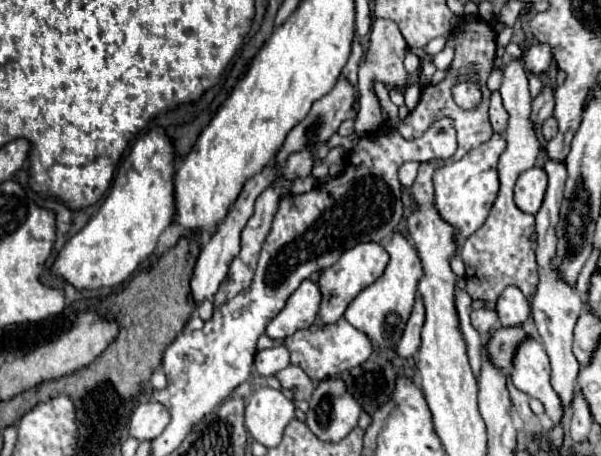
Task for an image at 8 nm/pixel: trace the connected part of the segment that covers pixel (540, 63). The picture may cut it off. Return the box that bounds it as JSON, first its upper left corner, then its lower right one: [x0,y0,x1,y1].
[524,43,552,75]

